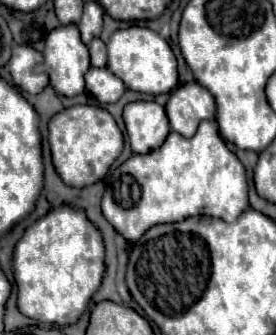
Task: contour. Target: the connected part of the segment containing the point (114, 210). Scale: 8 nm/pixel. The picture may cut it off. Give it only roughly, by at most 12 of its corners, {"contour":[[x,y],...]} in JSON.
{"contour":[[217,124],[113,170],[101,200],[131,244],[189,216],[233,222],[245,168]]}

